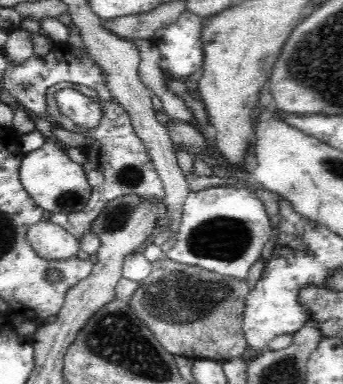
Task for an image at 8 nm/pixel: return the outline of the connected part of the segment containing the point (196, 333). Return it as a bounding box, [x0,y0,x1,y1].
[129,256,249,363]

